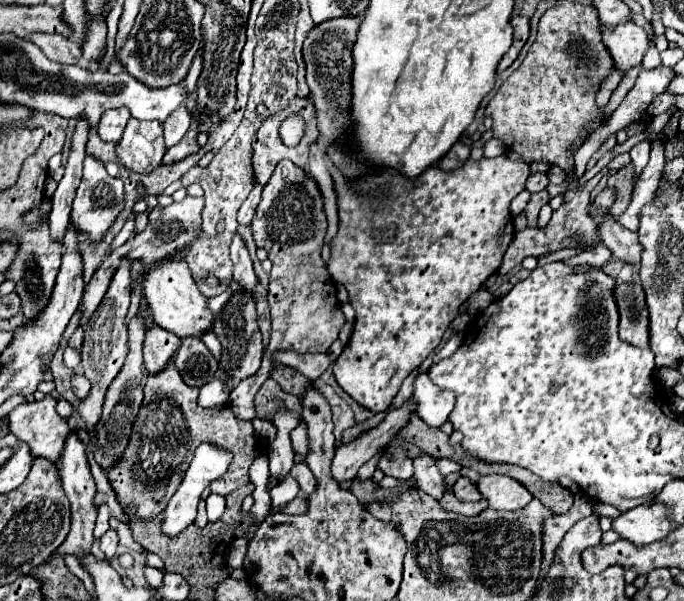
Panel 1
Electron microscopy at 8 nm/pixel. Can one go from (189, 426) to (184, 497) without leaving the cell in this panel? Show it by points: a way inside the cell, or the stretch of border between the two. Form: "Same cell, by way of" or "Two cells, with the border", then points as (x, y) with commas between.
Two cells, with the border (167, 507), (173, 492), (178, 490), (180, 483), (183, 481), (186, 469), (188, 469), (194, 458), (195, 450), (203, 442), (208, 442)

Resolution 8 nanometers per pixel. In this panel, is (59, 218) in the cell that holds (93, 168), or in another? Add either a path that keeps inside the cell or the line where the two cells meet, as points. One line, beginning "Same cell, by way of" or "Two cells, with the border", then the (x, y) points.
Two cells, with the border (71, 224), (73, 202), (76, 191), (81, 183), (83, 162), (87, 154)

